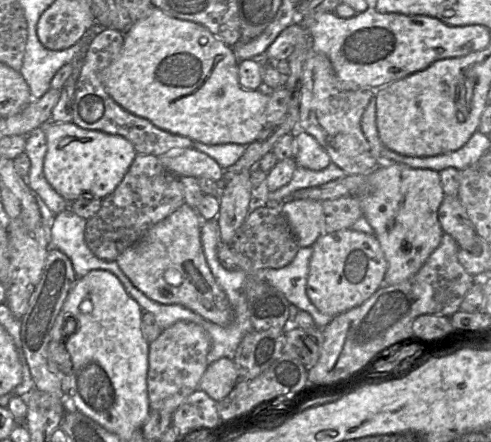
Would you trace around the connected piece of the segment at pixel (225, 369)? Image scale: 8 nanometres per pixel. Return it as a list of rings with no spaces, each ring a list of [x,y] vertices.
[[[222,357],[208,365],[200,380],[199,389],[219,402],[232,391],[238,381],[239,374],[234,361]]]

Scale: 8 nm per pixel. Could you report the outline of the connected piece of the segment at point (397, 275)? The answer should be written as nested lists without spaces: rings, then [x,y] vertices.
[[[385,163],[362,175],[366,175],[364,191],[353,197],[359,198],[362,214],[373,228],[387,261],[382,286],[399,284],[420,270],[444,233],[438,221],[438,209],[445,196],[439,172]]]

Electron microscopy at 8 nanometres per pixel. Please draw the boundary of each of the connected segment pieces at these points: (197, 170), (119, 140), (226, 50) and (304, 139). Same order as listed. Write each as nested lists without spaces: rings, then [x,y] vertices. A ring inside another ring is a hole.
[[[194,147],[173,149],[158,156],[158,160],[164,168],[178,177],[207,177],[213,181],[223,178],[224,169],[213,158]]]
[[[51,120],[40,128],[45,132],[47,143],[44,176],[51,187],[70,204],[81,195],[103,199],[111,194],[137,156],[133,144],[120,135],[84,129],[73,122],[56,123]]]
[[[153,7],[149,16],[133,22],[124,34],[120,53],[102,72],[102,83],[122,108],[149,120],[160,129],[205,145],[234,143],[247,146],[265,128],[263,114],[269,92],[264,88],[244,89],[239,83],[238,64],[232,47],[227,46],[205,26],[171,17]]]
[[[296,131],[294,140],[294,159],[297,166],[313,171],[320,171],[325,169],[332,162],[327,152],[308,133]]]

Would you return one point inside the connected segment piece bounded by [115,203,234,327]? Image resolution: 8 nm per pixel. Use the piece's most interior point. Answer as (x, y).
(167, 264)

